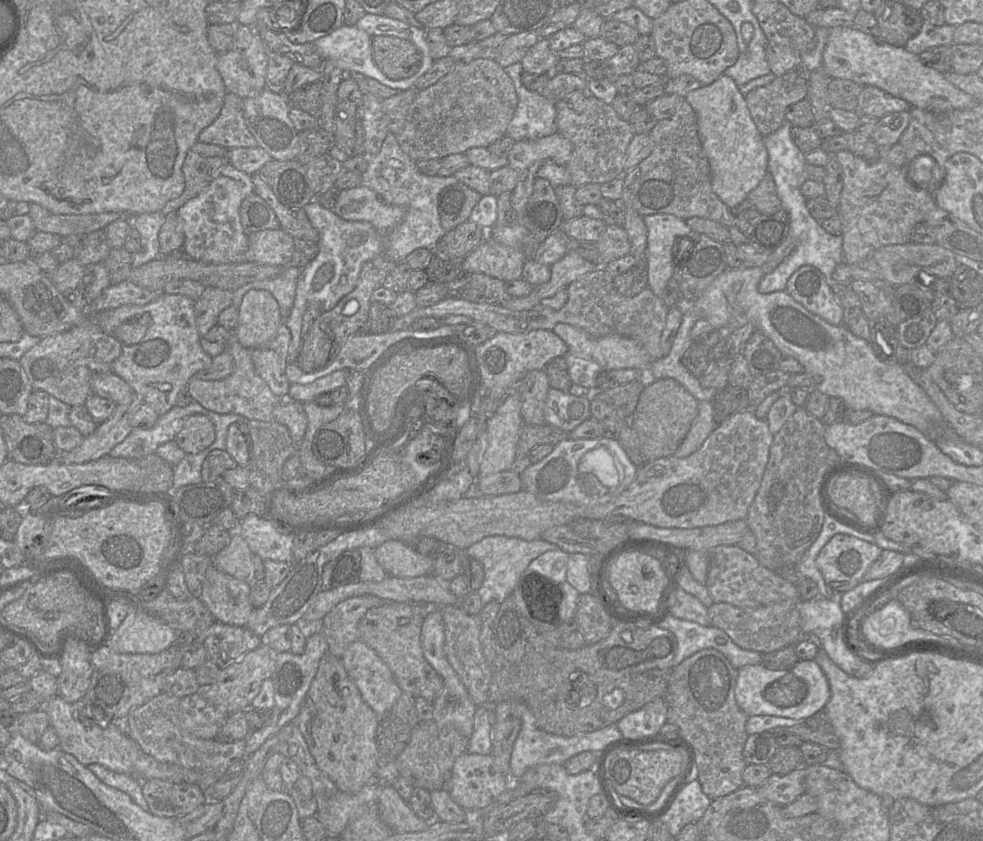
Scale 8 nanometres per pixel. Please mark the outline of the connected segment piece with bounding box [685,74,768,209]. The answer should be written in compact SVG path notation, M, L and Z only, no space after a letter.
M722 74L713 83L690 91L685 100L697 116L699 139L707 155L714 193L730 209L739 206L768 173L768 152L735 81Z

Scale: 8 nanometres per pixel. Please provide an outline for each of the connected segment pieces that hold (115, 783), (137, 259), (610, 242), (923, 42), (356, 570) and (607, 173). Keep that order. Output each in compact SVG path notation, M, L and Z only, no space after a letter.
M97 763L90 764L87 767L104 784L125 792L143 811L149 812L140 780L125 774L116 773Z
M160 212L143 213L129 217L131 226L140 235L141 247L133 254L131 268L137 268L144 263L159 257L158 233L164 222Z
M607 226L596 242L599 251L597 267L605 267L609 262L631 253L631 244L624 227Z
M924 21L919 33L908 40L905 49L910 53L920 55L933 47L952 45L955 27L947 23L936 27Z
M347 550L324 565L321 591L359 582L361 557L358 550Z
M587 93L586 107L578 113L564 100L557 101L557 132L571 141L573 152L565 165L571 175L571 184L578 188L585 184L603 184L624 175L624 157L633 138L630 121L621 119L613 106Z

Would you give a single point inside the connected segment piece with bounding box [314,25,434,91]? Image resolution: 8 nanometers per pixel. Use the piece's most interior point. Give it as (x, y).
(349, 47)

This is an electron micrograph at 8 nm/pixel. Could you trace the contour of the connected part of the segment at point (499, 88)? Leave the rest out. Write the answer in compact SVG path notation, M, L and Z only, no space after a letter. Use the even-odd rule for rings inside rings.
M477 58L469 63L455 63L451 71L435 84L417 91L396 138L402 150L414 161L443 159L451 154L465 153L471 148L488 147L506 135L517 104L513 81L496 60Z

